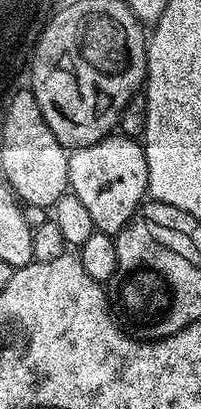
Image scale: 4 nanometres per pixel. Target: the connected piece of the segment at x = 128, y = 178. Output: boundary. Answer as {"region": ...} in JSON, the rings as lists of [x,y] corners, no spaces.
{"region":[[[112,133],[88,147],[74,148],[67,160],[70,194],[81,197],[89,217],[93,217],[96,231],[104,231],[112,237],[118,235],[149,195],[149,173],[142,142],[128,139],[122,133]]]}

